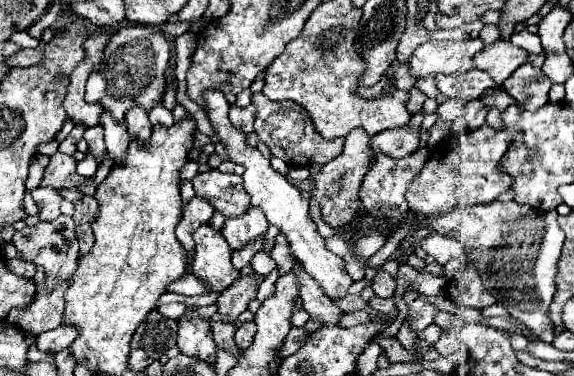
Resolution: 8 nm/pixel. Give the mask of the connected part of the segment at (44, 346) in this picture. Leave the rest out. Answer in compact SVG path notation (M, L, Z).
M57 327L53 331L47 331L39 335L37 339L37 349L45 353L59 353L61 349L67 349L75 341L75 327Z

